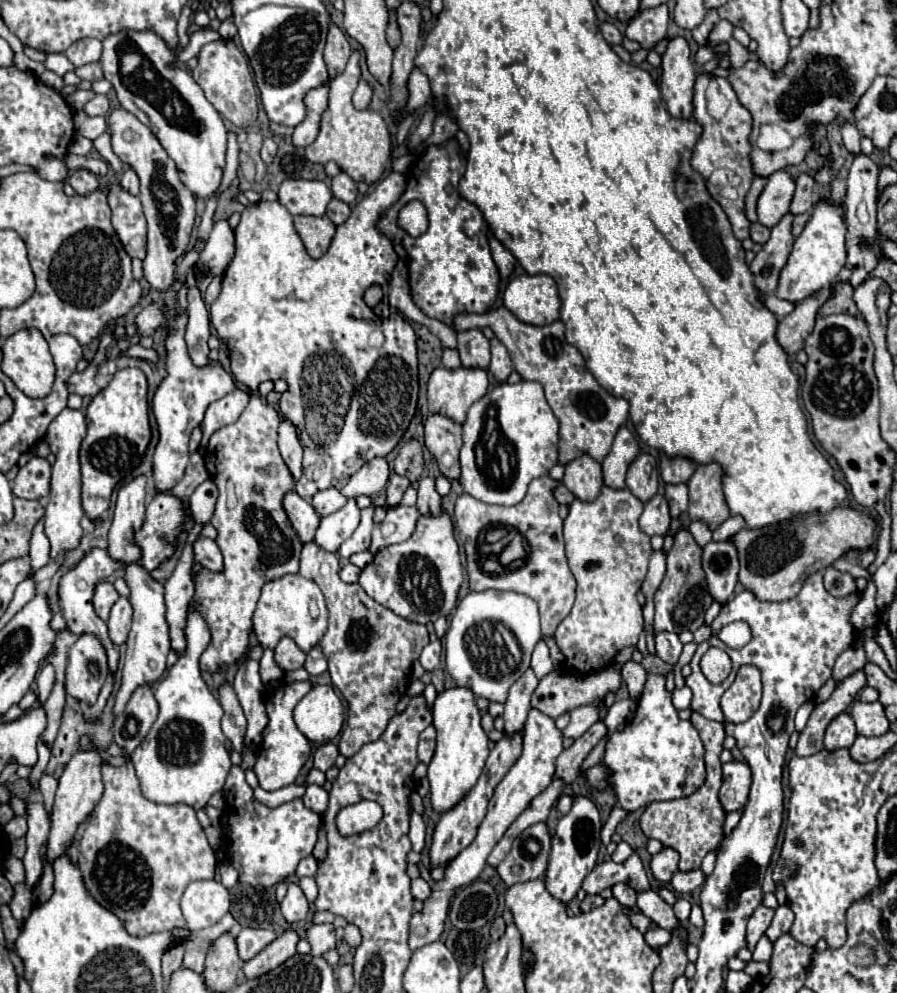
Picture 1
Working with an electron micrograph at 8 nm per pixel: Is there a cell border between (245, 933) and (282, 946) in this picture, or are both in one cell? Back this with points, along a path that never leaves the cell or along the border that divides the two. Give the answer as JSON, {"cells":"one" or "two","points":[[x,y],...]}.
{"cells":"two","points":[[243,961],[251,960],[251,957],[256,956],[260,950],[263,950],[270,942],[273,942],[277,935]]}

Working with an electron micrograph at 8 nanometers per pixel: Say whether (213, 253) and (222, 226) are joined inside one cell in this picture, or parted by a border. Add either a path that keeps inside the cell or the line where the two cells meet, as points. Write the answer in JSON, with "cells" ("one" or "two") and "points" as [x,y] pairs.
{"cells":"one","points":[[220,240]]}

